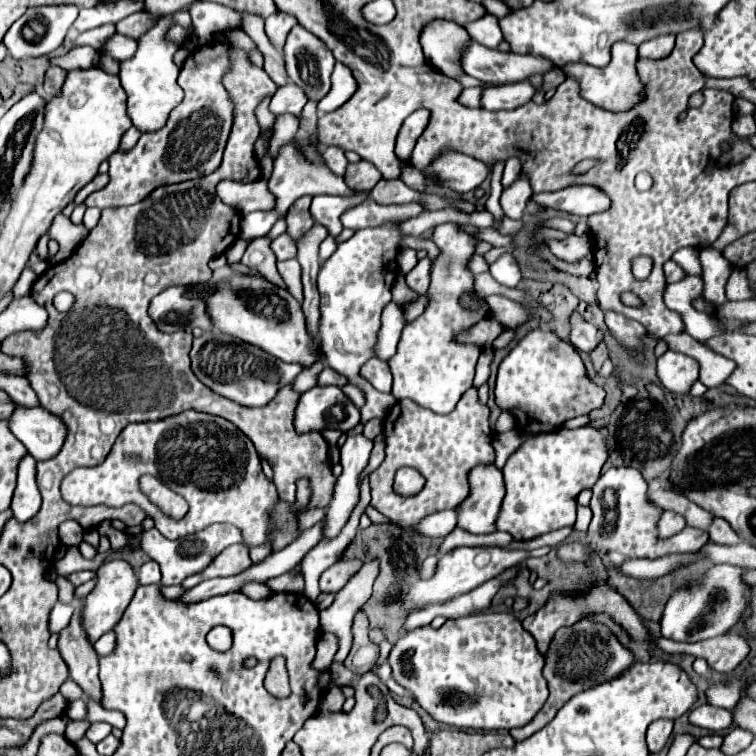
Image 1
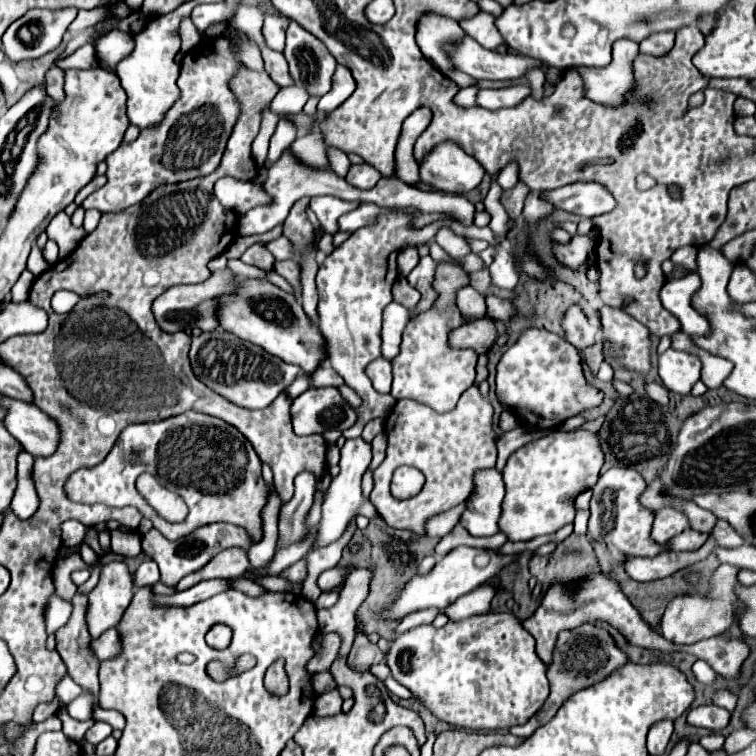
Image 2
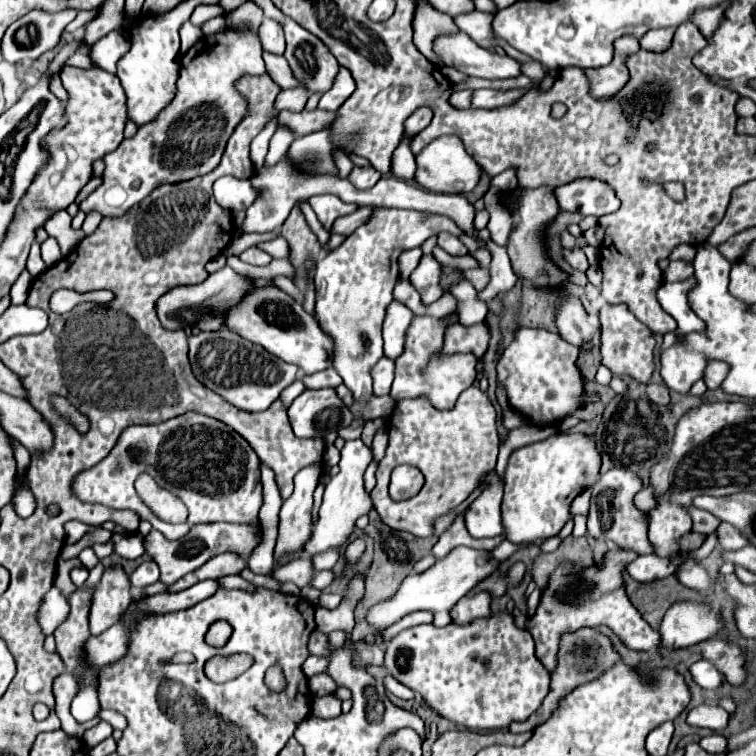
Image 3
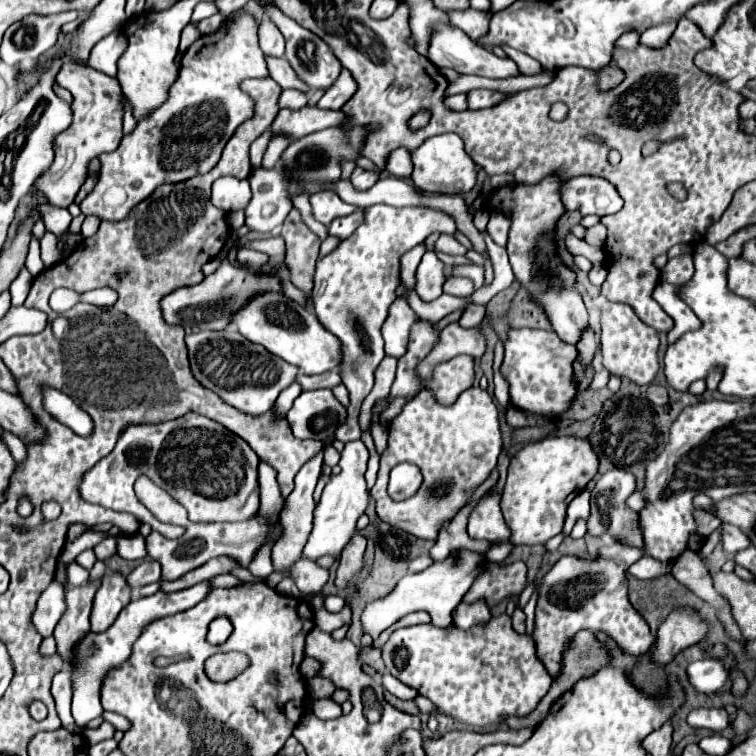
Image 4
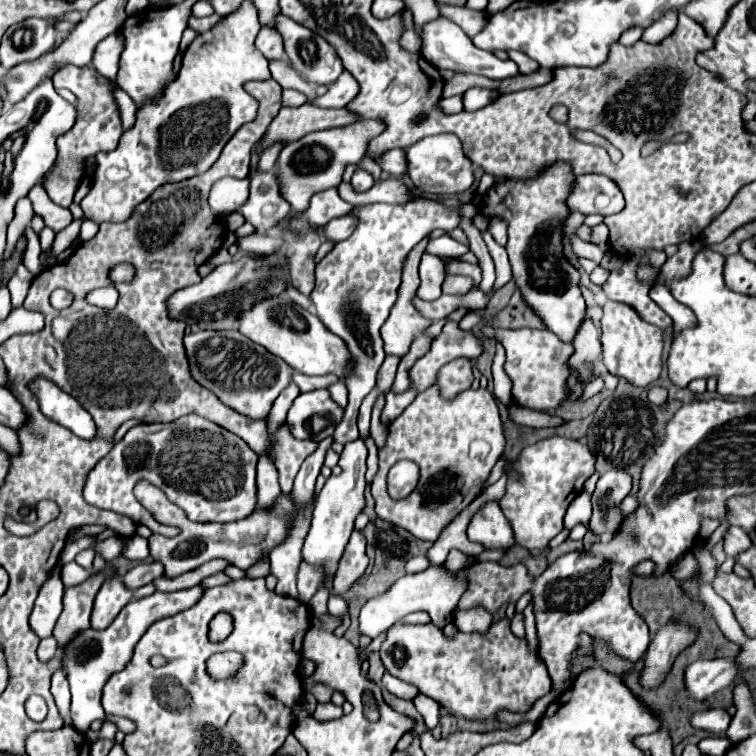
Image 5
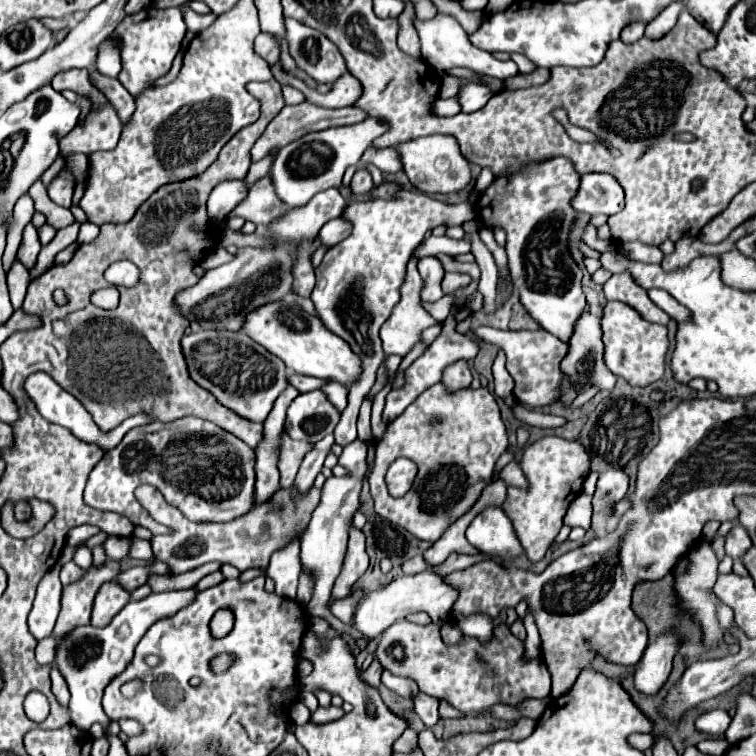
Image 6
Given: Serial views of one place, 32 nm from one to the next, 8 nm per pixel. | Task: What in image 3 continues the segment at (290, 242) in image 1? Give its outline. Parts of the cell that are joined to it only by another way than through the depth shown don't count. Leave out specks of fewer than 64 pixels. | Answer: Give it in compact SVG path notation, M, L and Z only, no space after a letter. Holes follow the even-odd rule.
M278 236L270 241L259 243L258 246L266 252L270 252L270 255L274 259L288 258L288 242Z

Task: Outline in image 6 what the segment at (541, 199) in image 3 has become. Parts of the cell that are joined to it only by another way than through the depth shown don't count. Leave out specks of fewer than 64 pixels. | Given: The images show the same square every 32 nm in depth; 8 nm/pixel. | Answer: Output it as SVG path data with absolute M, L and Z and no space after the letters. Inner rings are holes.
M566 158L546 160L534 166L526 166L512 176L498 176L484 192L478 216L486 228L502 226L506 230L506 252L514 288L520 292L520 300L530 316L546 330L568 342L574 334L574 324L586 308L582 292L582 270L568 254L568 230L576 216L570 206L576 194L580 176Z

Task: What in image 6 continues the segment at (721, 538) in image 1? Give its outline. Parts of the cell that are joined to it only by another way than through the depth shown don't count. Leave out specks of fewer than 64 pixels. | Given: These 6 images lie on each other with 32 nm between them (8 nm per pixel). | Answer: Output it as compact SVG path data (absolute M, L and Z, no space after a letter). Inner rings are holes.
M734 526L728 534L726 534L726 554L732 556L734 560L740 560L740 556L752 546L752 540L748 536L748 532L742 526Z

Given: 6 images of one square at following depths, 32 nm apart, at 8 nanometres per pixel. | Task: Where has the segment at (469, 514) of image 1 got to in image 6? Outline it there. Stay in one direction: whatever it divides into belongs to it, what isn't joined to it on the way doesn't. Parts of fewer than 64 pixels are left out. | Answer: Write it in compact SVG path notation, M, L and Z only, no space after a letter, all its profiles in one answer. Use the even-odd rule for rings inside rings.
M498 506L484 508L468 526L466 538L480 552L498 554L500 560L516 558L522 552L522 546L516 538L510 520L504 516L504 510Z

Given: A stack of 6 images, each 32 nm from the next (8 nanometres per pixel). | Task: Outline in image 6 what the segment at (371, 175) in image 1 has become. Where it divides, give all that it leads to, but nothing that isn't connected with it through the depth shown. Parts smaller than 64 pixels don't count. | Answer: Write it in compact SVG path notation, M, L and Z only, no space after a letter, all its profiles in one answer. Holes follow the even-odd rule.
M358 168L356 170L356 174L354 174L354 178L352 178L352 192L354 194L366 194L368 190L372 190L372 176L370 176L370 172L368 170L364 170L364 168Z

